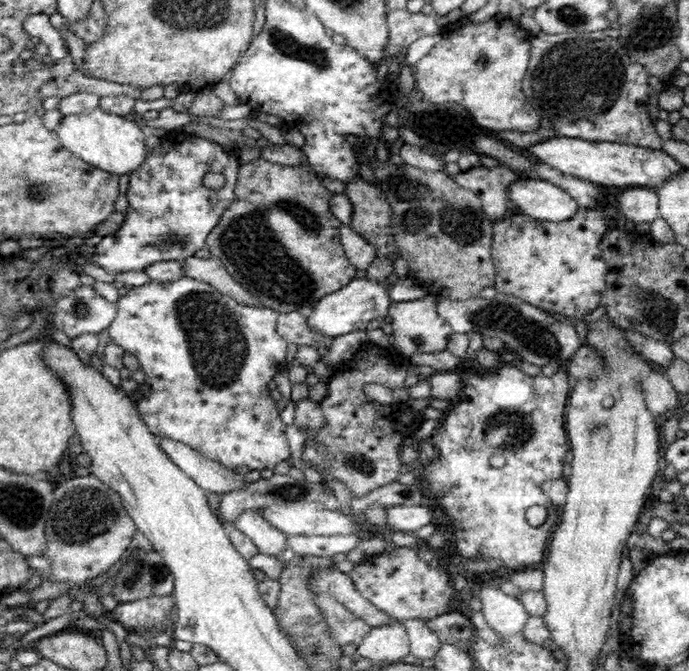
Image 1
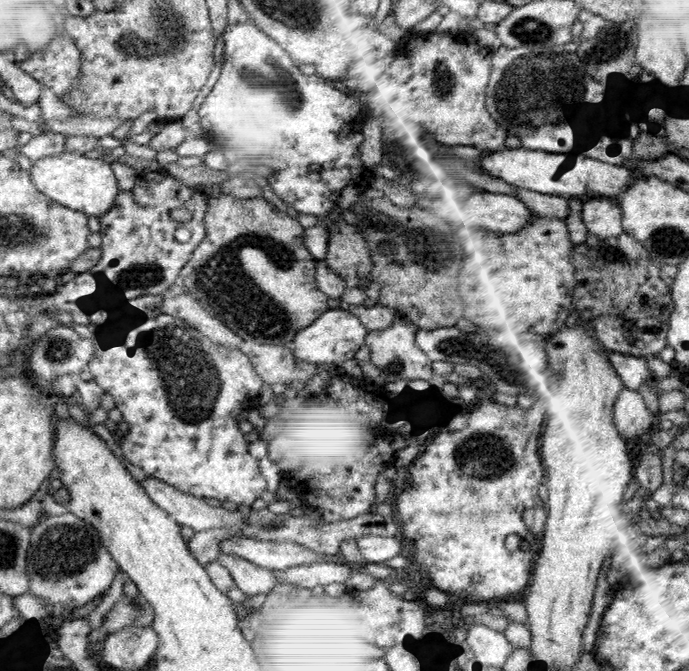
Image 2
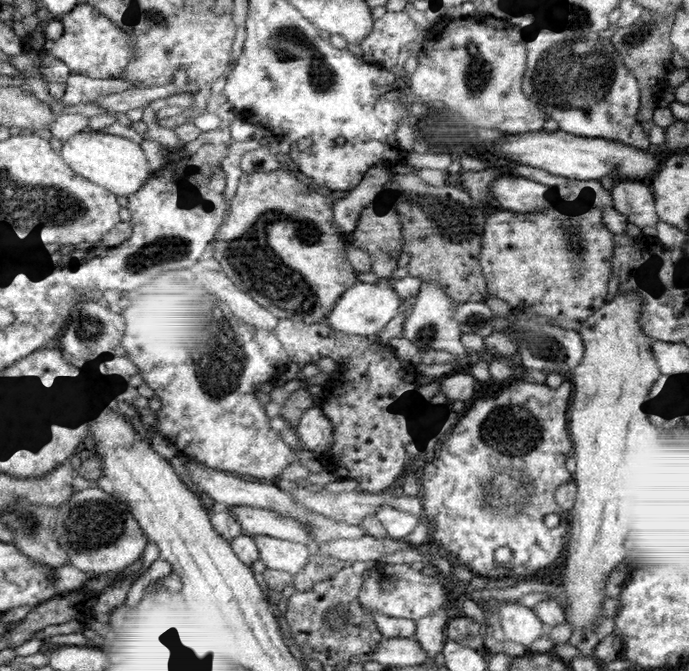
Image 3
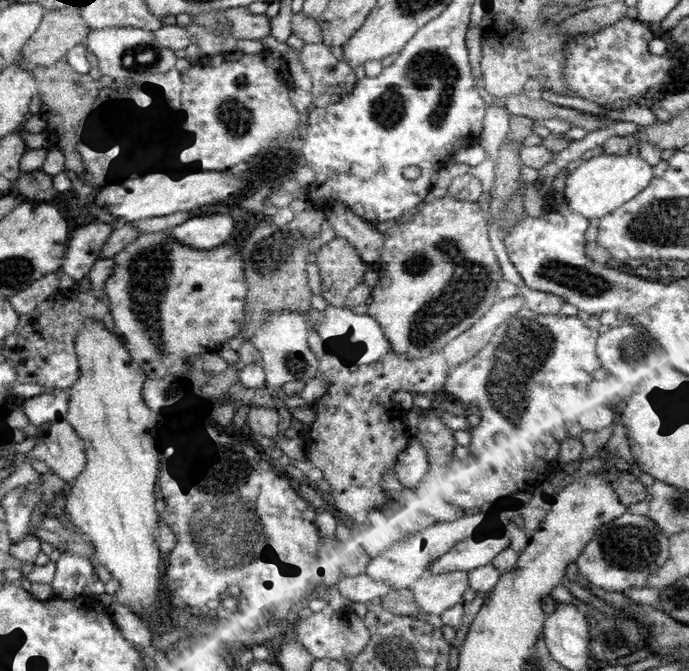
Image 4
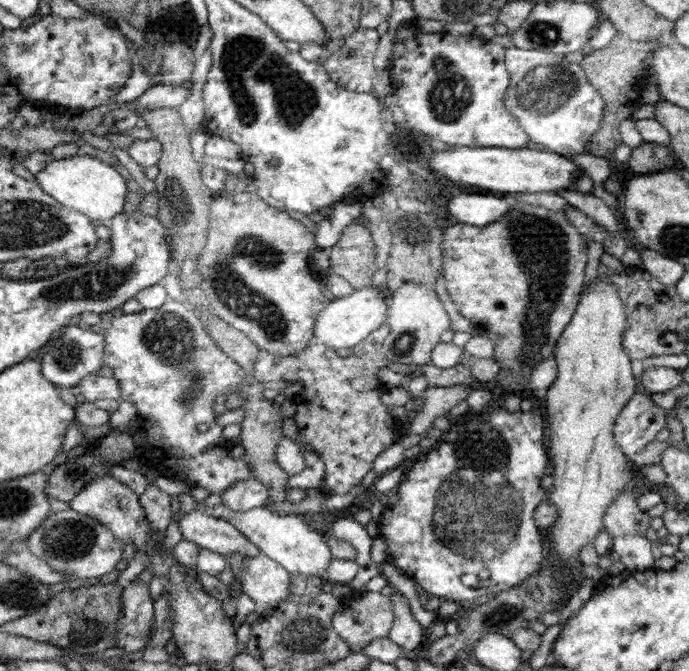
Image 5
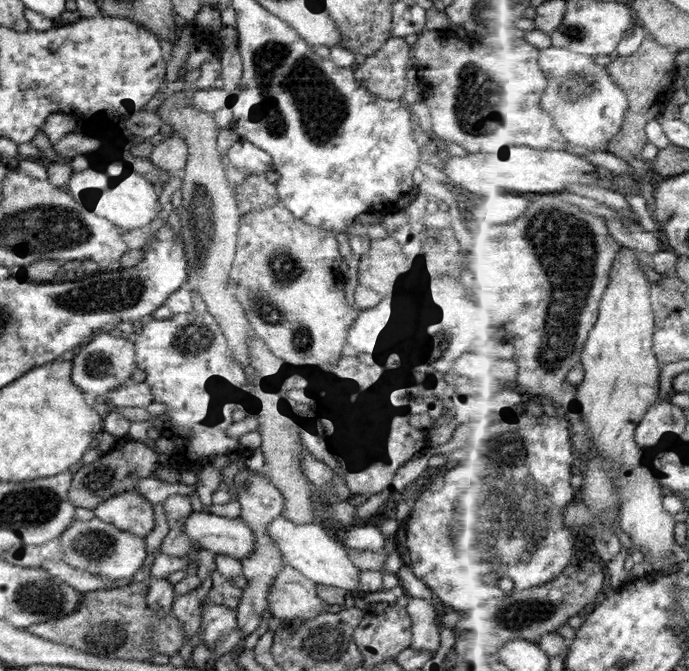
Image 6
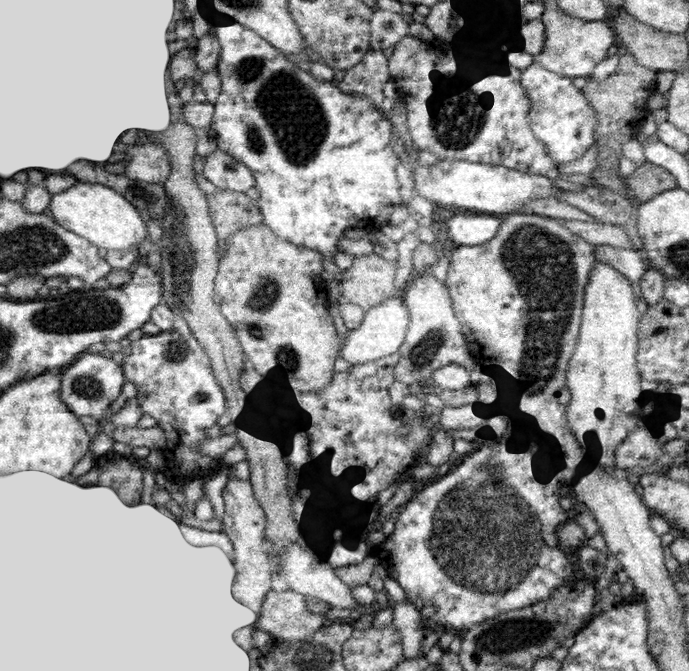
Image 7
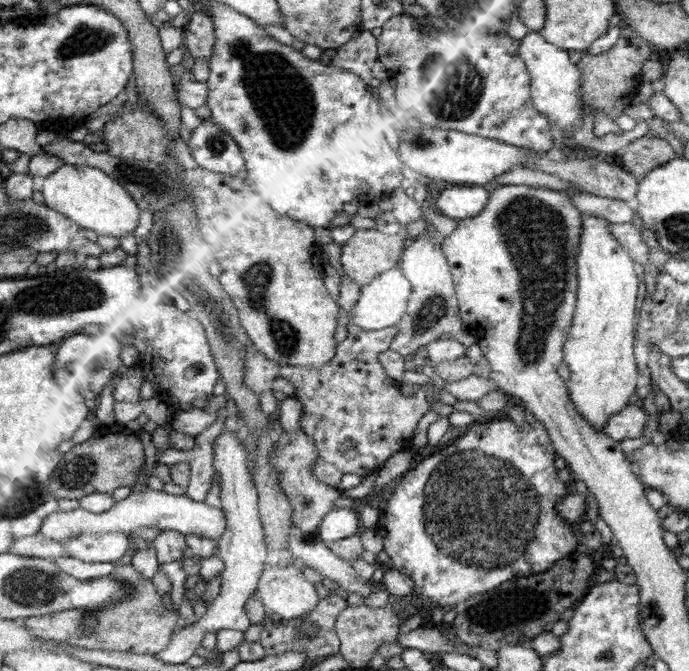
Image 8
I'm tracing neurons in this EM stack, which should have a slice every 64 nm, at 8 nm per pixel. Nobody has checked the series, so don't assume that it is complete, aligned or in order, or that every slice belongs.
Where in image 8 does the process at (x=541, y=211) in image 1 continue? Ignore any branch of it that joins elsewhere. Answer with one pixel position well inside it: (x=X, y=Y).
(x=458, y=202)

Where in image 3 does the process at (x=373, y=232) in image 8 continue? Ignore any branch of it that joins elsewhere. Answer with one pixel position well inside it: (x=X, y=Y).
(x=378, y=234)

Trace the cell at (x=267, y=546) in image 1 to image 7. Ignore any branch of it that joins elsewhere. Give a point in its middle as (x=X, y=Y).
(x=286, y=615)

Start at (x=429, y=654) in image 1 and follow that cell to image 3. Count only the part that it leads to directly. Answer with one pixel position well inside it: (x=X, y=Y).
(x=430, y=631)

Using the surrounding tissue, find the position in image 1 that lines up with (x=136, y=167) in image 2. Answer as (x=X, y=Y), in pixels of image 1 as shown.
(x=167, y=130)

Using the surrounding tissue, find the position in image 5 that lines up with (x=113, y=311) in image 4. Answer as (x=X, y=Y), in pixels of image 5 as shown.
(x=580, y=286)

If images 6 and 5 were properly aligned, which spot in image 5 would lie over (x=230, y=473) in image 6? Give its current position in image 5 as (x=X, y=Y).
(x=207, y=465)

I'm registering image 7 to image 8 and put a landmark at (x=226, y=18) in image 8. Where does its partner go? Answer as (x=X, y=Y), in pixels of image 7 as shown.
(x=237, y=38)

